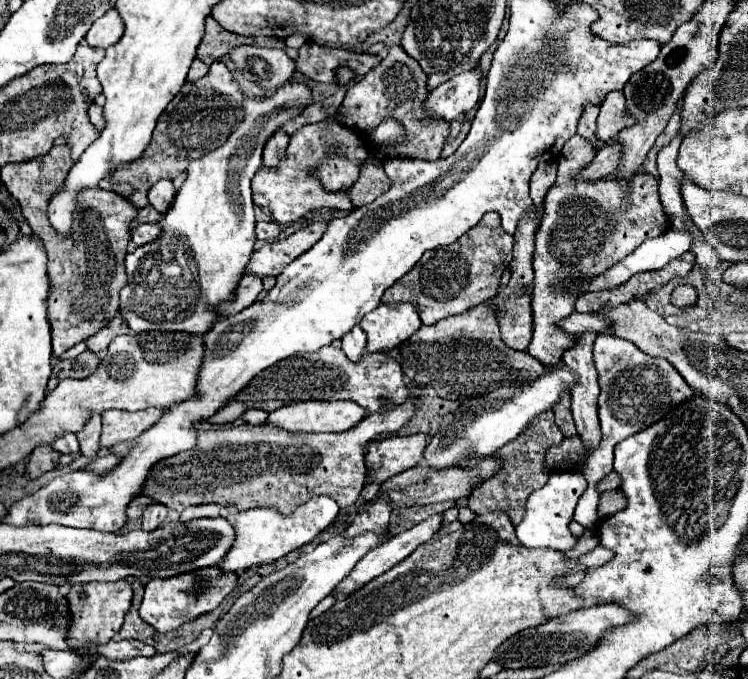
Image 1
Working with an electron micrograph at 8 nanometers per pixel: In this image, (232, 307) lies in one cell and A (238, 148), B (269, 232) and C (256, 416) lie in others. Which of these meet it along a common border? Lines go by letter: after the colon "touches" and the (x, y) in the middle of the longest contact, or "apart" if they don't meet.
A: touches (229, 300)
B: apart
C: apart

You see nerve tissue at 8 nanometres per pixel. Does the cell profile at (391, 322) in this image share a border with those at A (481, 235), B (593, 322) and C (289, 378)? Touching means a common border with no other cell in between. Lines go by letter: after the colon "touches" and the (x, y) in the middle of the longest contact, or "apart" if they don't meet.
A: touches (411, 305)
B: apart
C: touches (377, 351)

